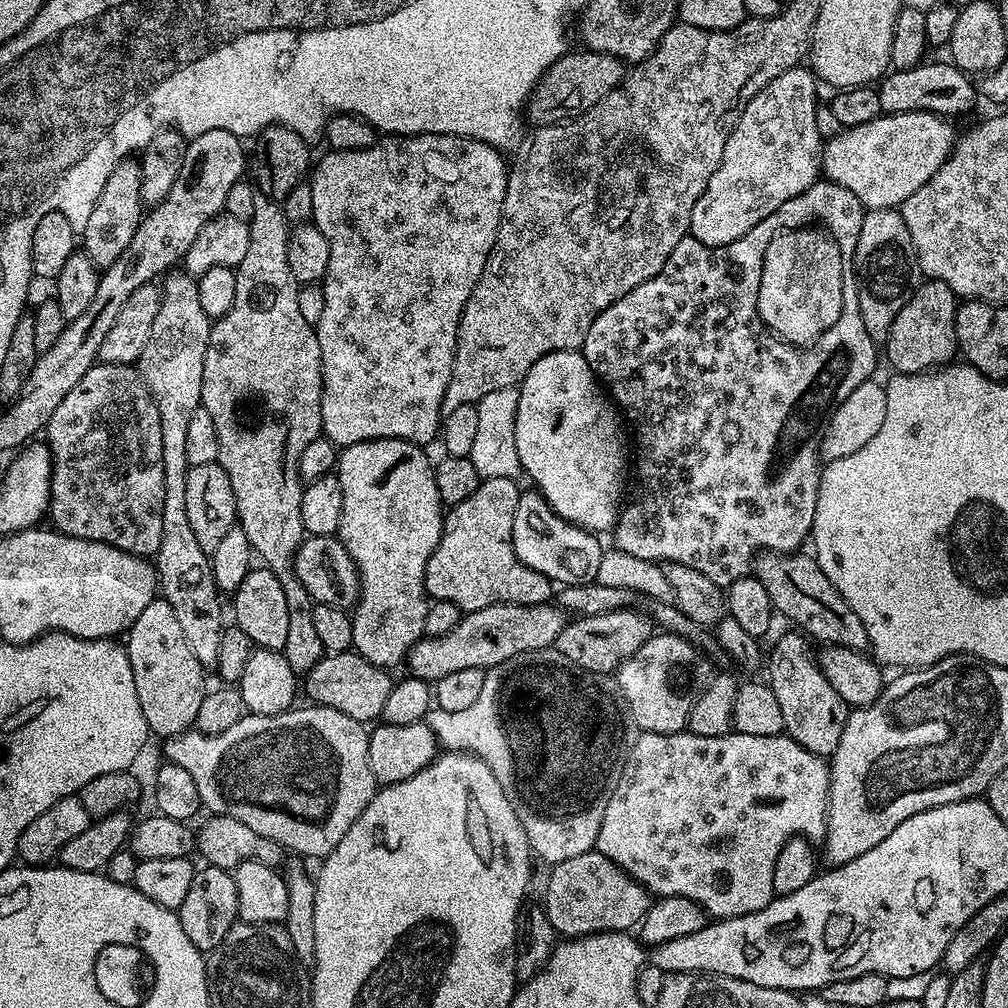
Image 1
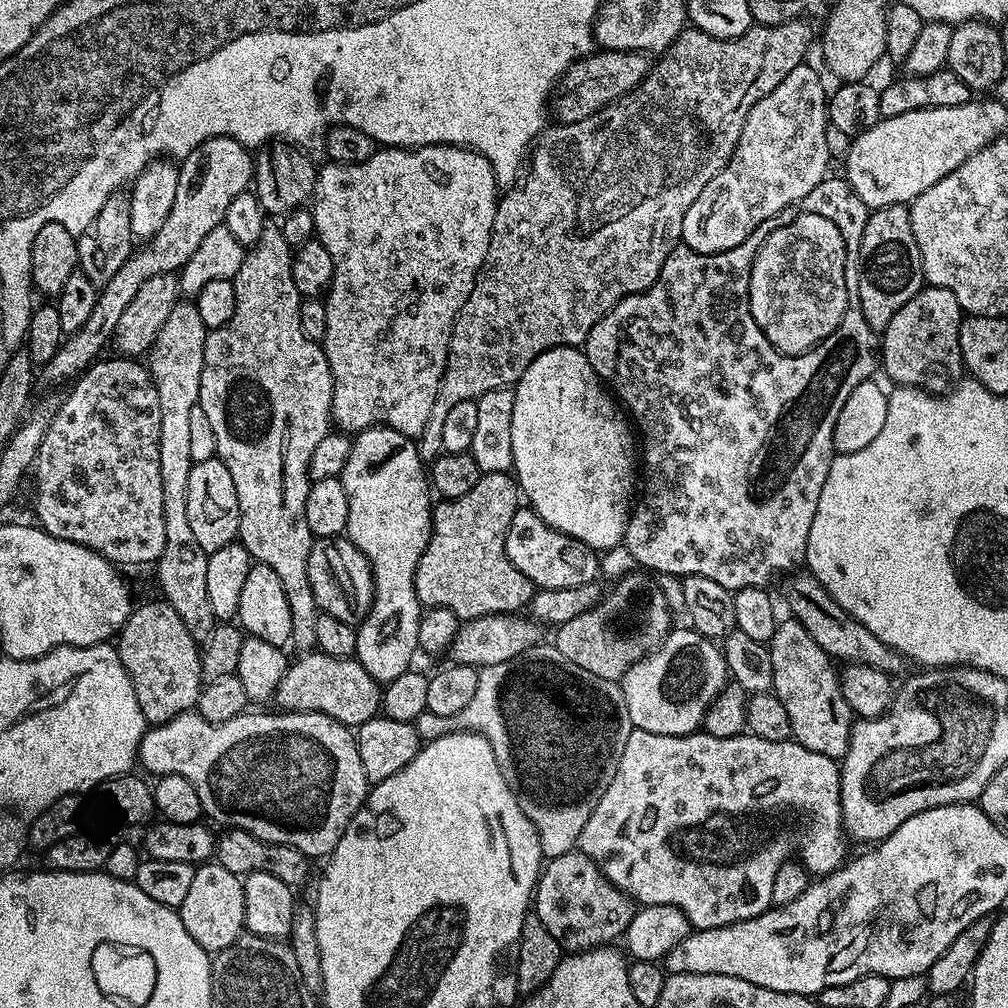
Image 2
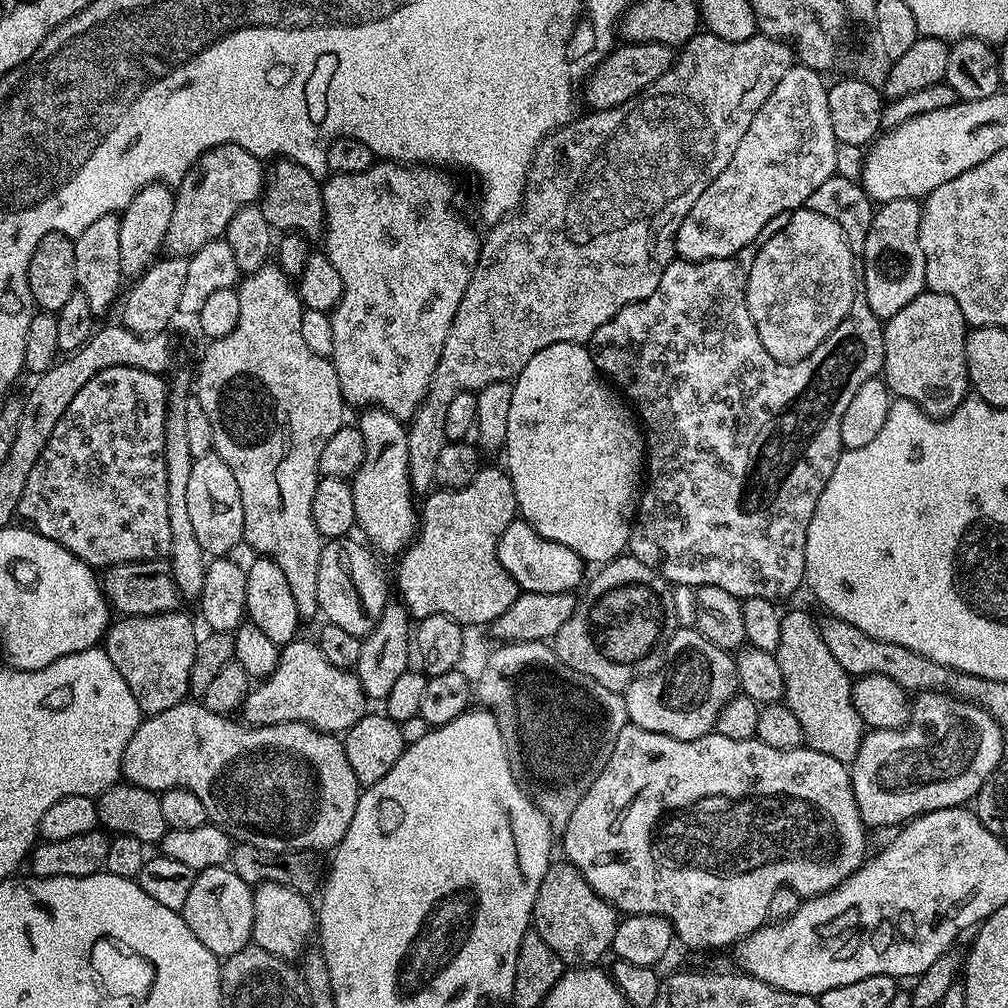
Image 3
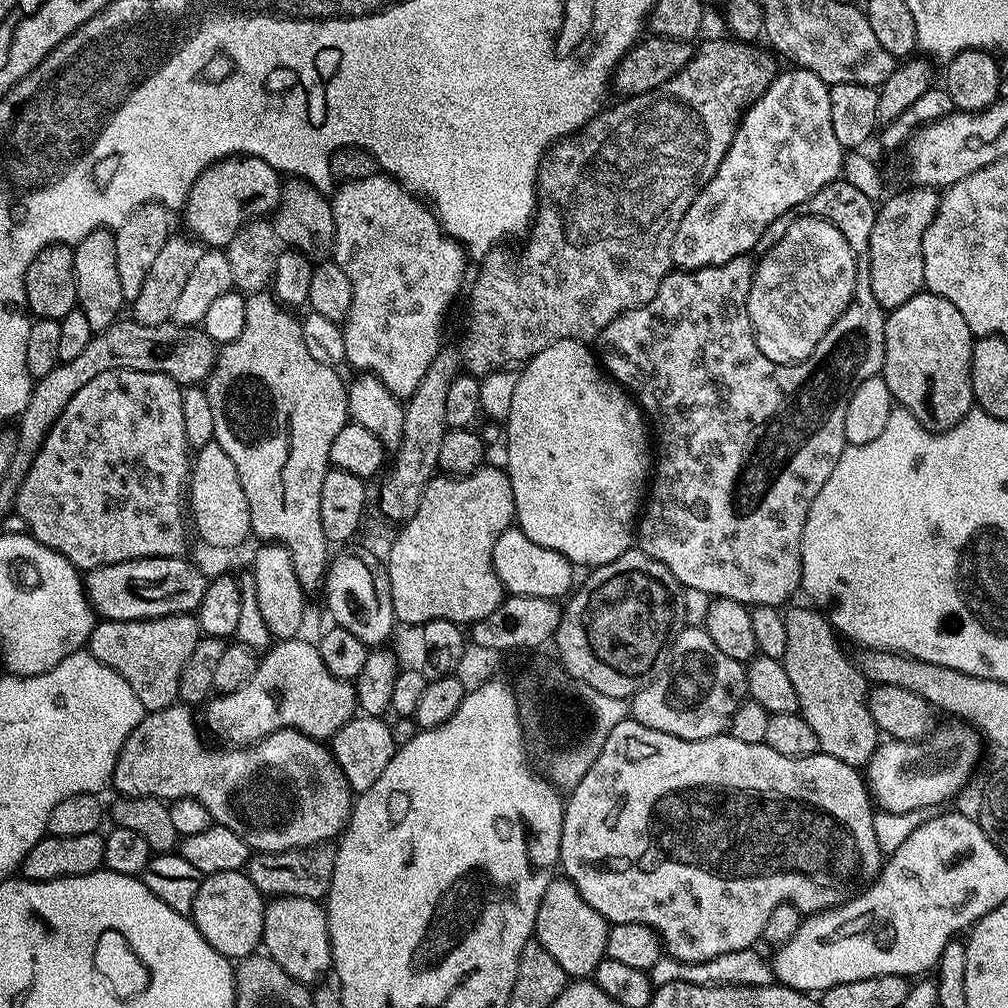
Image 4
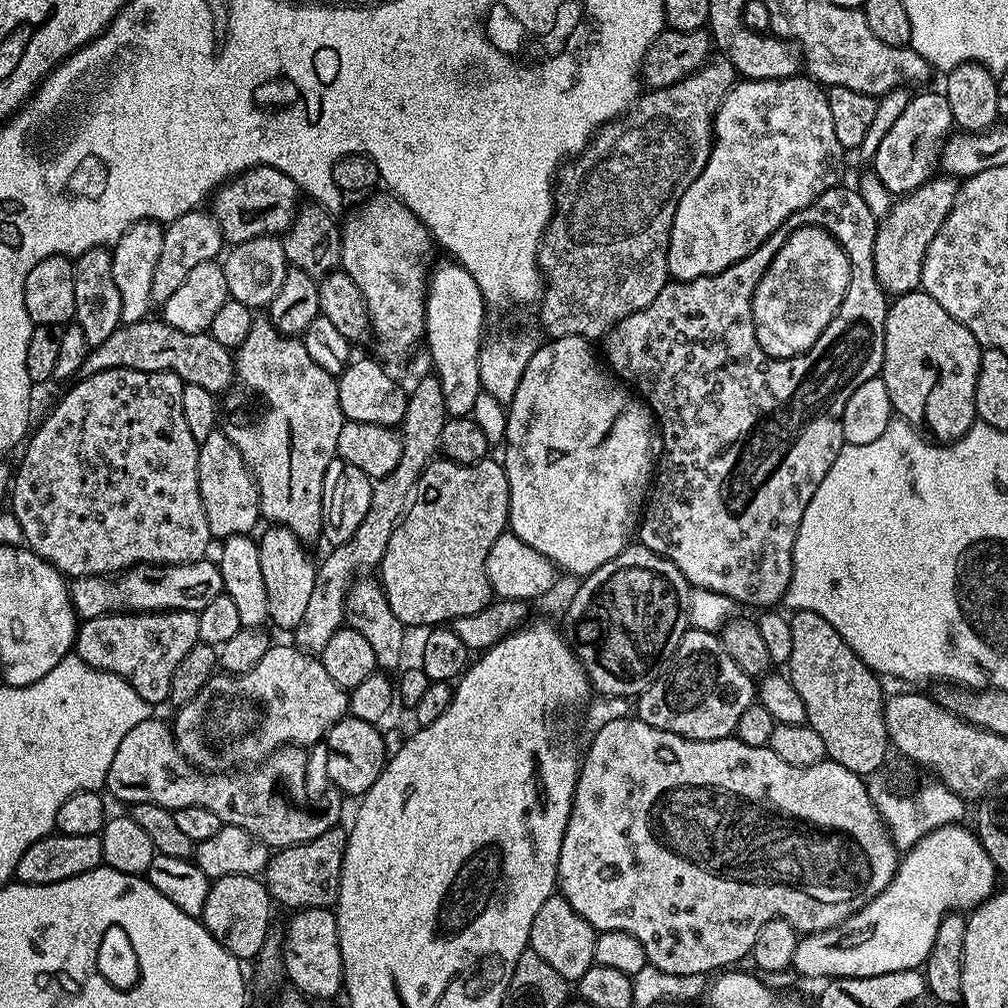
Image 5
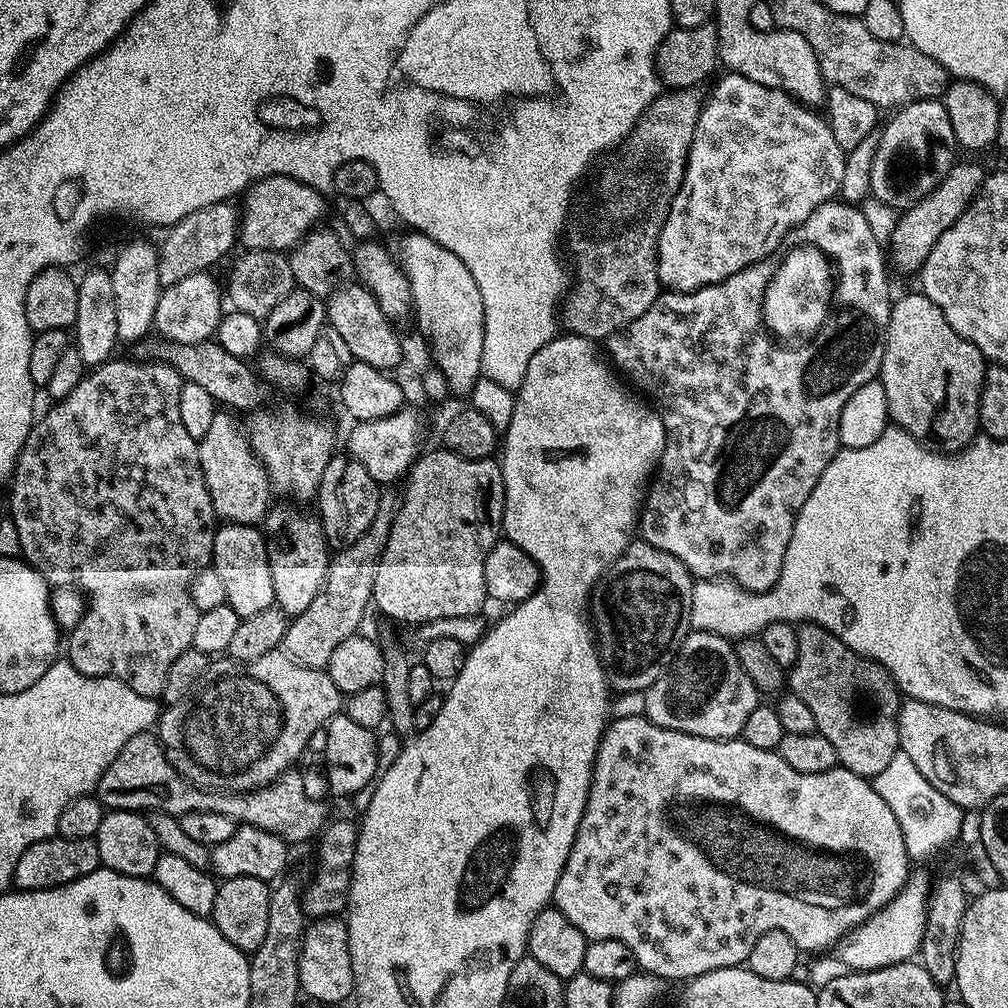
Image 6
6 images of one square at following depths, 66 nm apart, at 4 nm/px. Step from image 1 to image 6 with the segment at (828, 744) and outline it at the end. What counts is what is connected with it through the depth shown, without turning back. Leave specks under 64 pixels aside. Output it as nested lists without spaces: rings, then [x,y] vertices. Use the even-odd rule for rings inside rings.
[[[801,623],[796,633],[798,634],[798,658],[786,676],[786,684],[791,695],[802,698],[802,702],[806,702],[806,707],[814,714],[816,731],[821,732],[834,745],[834,754],[839,767],[865,778],[882,774],[890,758],[894,758],[894,754],[900,751],[898,714],[902,693],[892,680],[892,675],[873,657],[861,656],[859,652],[850,650],[850,646],[846,646],[843,640],[830,634],[830,630],[822,626]]]

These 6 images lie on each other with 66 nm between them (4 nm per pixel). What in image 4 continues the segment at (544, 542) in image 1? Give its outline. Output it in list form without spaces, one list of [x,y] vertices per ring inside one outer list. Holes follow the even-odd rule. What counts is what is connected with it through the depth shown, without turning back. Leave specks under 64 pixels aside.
[[[518,526],[508,528],[500,535],[498,542],[494,542],[492,561],[505,593],[513,596],[537,596],[556,600],[567,597],[573,587],[572,561],[558,554],[558,550],[550,550],[546,546],[538,546],[538,542],[530,542],[530,538],[526,538],[526,534]]]

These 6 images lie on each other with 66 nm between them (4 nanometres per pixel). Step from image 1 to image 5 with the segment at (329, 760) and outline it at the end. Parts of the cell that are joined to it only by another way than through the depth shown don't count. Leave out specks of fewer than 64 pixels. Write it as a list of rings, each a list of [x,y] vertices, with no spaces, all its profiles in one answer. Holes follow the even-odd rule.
[[[156,719],[138,722],[122,738],[104,783],[109,797],[121,800],[125,806],[157,804],[173,810],[182,806],[206,806],[206,810],[218,814],[221,825],[238,826],[272,850],[305,844],[341,823],[339,791],[328,790],[325,796],[317,798],[316,804],[308,801],[308,756],[303,747],[278,748],[247,770],[232,770],[227,774],[201,772],[178,750],[171,723],[163,724]]]

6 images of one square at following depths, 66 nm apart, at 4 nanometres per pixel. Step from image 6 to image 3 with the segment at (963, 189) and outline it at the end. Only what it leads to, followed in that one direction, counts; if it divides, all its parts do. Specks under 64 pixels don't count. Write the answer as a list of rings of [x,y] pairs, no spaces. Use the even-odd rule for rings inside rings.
[[[898,198],[880,204],[873,211],[870,234],[866,234],[862,253],[862,259],[864,259],[864,296],[862,296],[862,300],[876,315],[876,319],[881,322],[894,318],[894,314],[898,314],[898,310],[902,310],[902,306],[906,306],[906,302],[910,302],[918,293],[925,291],[926,258],[922,254],[922,246],[918,242],[918,222],[920,221],[921,207],[920,200]]]

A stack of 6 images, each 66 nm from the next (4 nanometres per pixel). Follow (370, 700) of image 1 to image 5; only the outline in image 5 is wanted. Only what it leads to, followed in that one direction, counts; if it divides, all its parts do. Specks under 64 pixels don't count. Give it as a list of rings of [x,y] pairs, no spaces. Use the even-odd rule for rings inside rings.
[[[273,643],[262,654],[262,662],[254,670],[246,670],[241,676],[213,674],[206,686],[190,698],[190,702],[175,709],[176,720],[171,721],[172,733],[182,755],[201,772],[223,772],[255,766],[270,753],[285,746],[309,746],[327,737],[328,731],[349,715],[348,692],[326,674],[326,666],[312,654],[291,643]]]

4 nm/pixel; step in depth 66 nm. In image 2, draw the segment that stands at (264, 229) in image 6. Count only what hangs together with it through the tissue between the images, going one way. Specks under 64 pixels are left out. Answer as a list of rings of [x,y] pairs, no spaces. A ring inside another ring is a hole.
[[[215,136],[183,157],[179,170],[174,206],[170,206],[170,214],[158,234],[135,249],[118,273],[101,285],[93,313],[87,318],[86,325],[73,336],[67,337],[60,345],[59,352],[41,367],[40,376],[43,381],[45,379],[50,384],[60,384],[77,379],[101,355],[100,350],[106,340],[109,341],[115,335],[122,313],[134,299],[140,286],[156,275],[179,273],[184,264],[190,262],[190,254],[194,254],[194,250],[202,246],[202,238],[206,238],[210,230],[223,224],[226,210],[230,210],[230,202],[234,202],[238,194],[249,191],[251,184],[248,183],[252,180],[252,172],[254,173],[254,156],[234,137]]]

